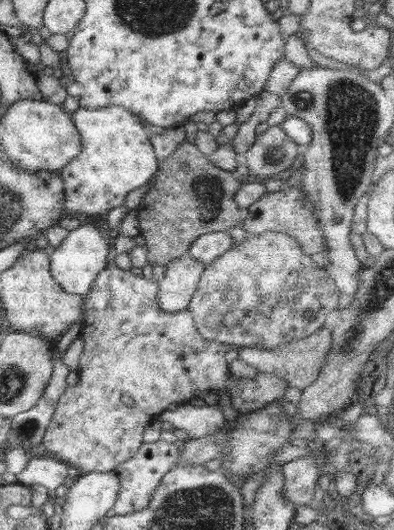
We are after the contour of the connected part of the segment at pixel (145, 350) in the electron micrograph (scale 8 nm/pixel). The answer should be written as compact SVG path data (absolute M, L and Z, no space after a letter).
M111 252L107 266L98 273L90 291L83 298L84 323L81 325L80 338L84 347L79 359L79 380L77 384L68 385L58 400L42 441L48 454L71 466L74 473L114 471L122 462L134 457L140 449L144 433L140 429L144 429L146 419L126 417L126 411L108 411L124 407L120 401L122 395L136 399L133 405L140 403L144 413L158 417L167 410L170 403L186 405L190 398L198 396L202 391L227 391L231 393L231 401L239 411L253 412L270 402L284 399L286 390L290 388L287 381L260 371L252 380L233 380L233 373L224 355L235 346L201 337L191 313L187 309L174 314L164 311L157 300L158 292L157 282L118 268Z

